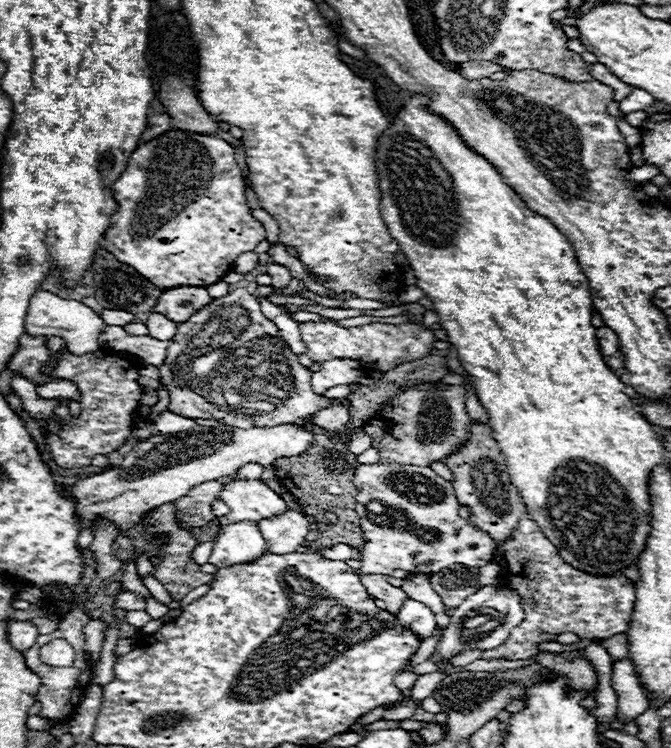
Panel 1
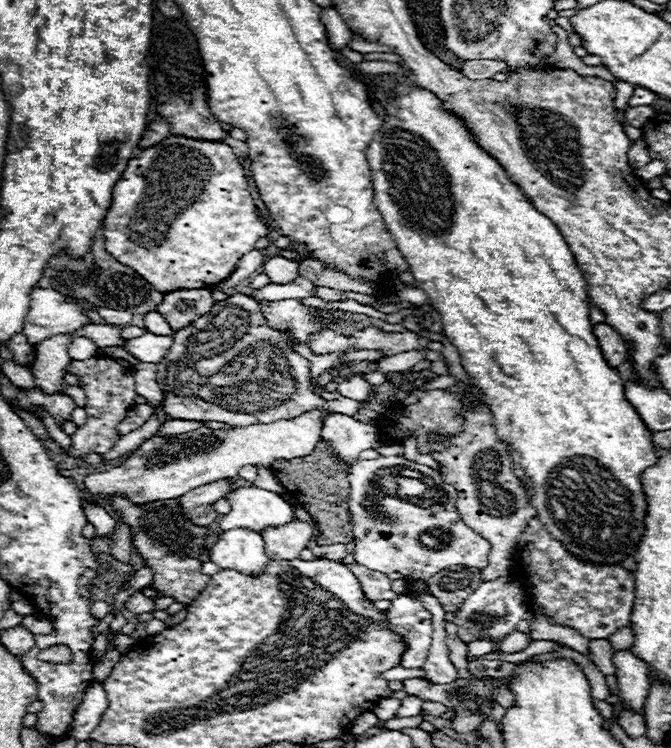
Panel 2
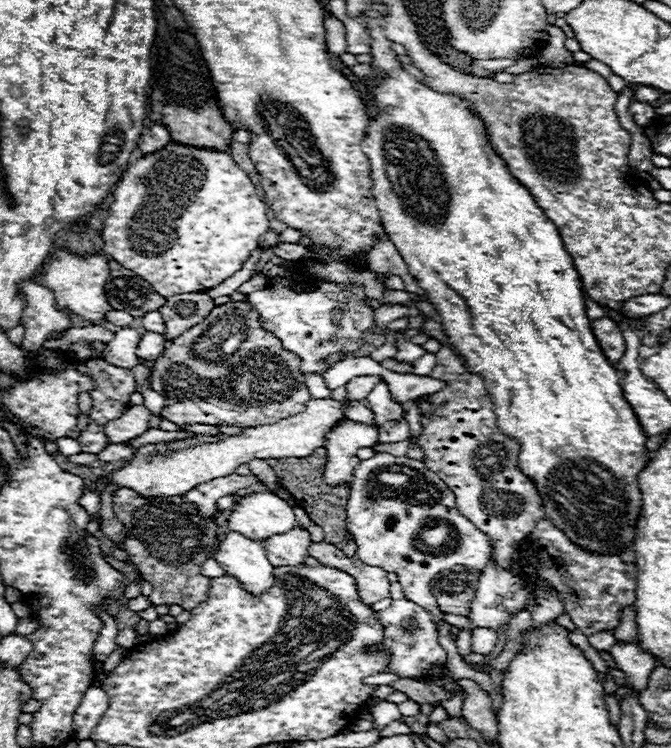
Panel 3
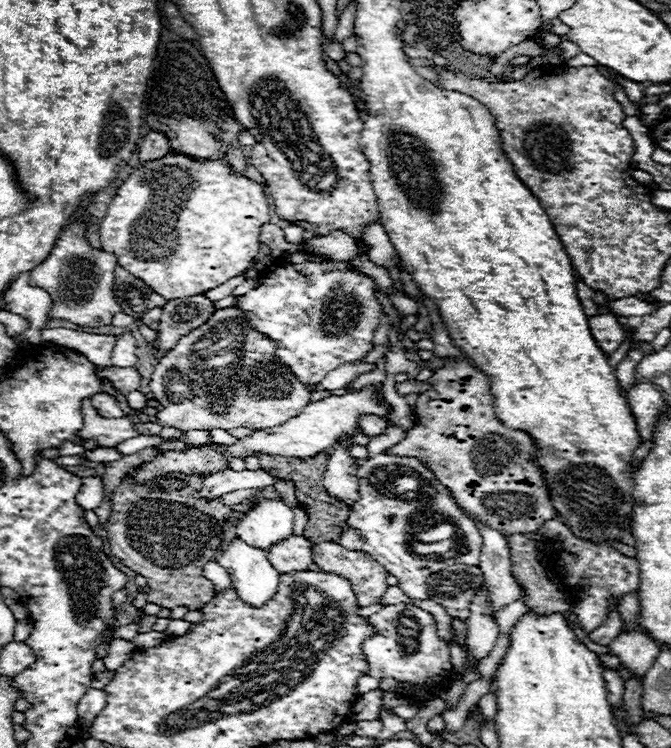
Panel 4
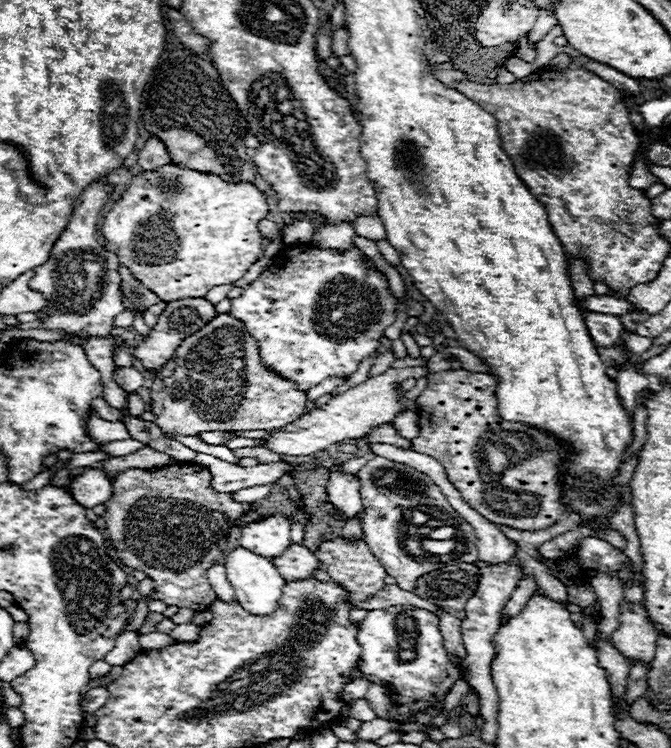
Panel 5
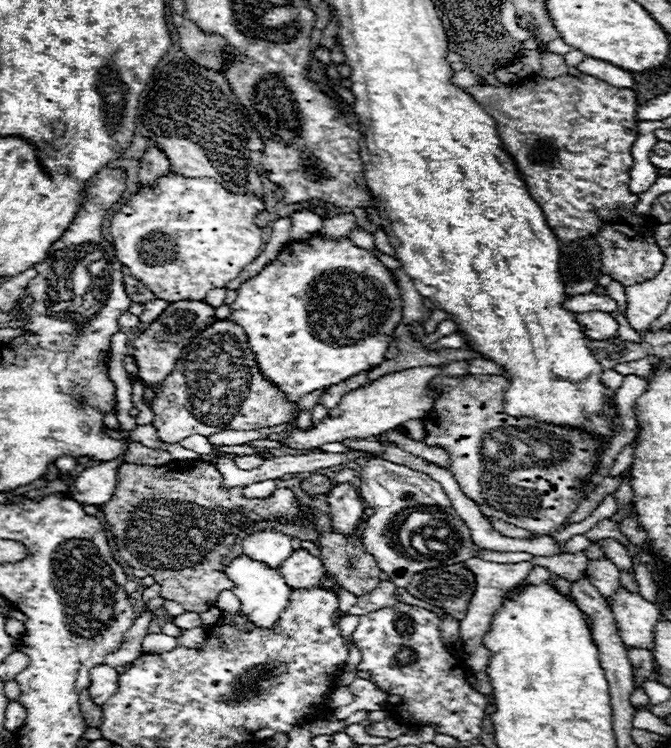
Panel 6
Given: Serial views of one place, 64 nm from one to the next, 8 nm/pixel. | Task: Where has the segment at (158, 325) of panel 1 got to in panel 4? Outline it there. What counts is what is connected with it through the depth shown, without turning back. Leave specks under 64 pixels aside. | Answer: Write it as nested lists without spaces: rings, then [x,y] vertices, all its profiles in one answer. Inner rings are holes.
[[[150,308],[148,312],[144,312],[142,322],[144,322],[148,328],[156,330],[156,328],[158,328],[158,324],[160,324],[160,314],[162,314],[162,308]]]

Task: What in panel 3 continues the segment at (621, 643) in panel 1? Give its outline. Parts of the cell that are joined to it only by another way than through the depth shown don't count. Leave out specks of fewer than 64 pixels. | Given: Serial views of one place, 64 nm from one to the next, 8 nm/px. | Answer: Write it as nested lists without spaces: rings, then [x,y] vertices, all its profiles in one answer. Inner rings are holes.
[[[626,606],[620,616],[620,624],[614,630],[616,640],[634,640],[638,636],[638,626],[636,626],[636,608]]]

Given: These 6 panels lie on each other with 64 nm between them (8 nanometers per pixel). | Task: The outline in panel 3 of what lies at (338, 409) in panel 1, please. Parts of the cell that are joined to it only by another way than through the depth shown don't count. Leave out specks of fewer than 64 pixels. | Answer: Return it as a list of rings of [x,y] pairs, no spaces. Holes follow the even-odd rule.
[[[346,420],[336,426],[328,436],[328,464],[324,470],[324,482],[328,486],[352,484],[352,470],[358,466],[356,450],[372,446],[378,440],[378,430],[360,422]]]

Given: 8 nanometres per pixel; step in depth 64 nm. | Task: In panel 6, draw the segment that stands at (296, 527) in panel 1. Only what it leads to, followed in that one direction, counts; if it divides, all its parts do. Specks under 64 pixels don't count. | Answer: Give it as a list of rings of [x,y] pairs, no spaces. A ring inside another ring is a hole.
[[[298,550],[292,552],[292,556],[282,564],[280,574],[290,588],[312,590],[322,588],[322,578],[326,576],[326,570],[316,556],[310,556],[306,550]]]

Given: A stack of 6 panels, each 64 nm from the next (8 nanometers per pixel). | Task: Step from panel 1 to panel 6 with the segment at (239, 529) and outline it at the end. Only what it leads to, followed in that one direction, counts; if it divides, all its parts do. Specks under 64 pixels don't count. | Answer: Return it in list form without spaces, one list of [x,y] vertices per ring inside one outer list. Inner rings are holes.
[[[238,556],[234,558],[228,568],[226,568],[230,580],[234,580],[236,588],[234,588],[234,594],[240,598],[240,604],[242,604],[242,614],[258,628],[264,628],[264,630],[272,630],[278,626],[278,620],[280,620],[280,614],[286,610],[286,606],[290,604],[290,588],[288,584],[284,582],[284,578],[276,572],[276,570],[270,570],[266,568],[264,564],[258,564],[254,560],[250,560],[248,556]]]

